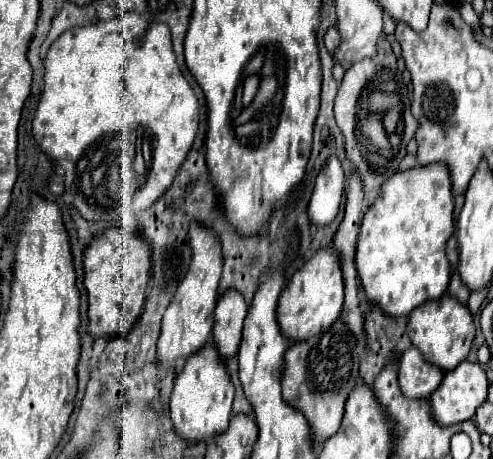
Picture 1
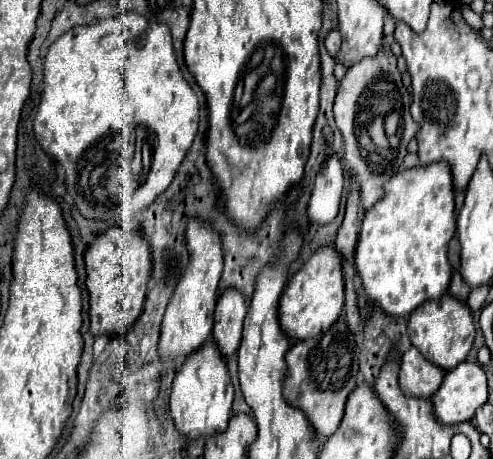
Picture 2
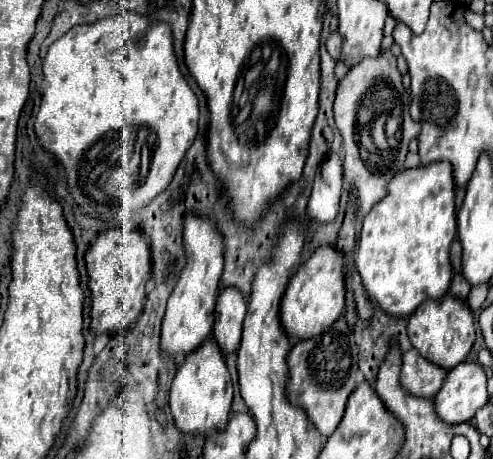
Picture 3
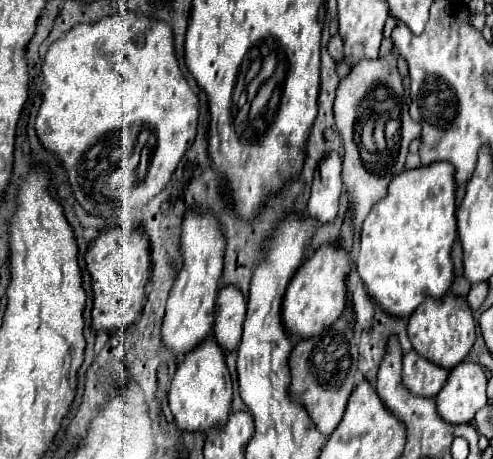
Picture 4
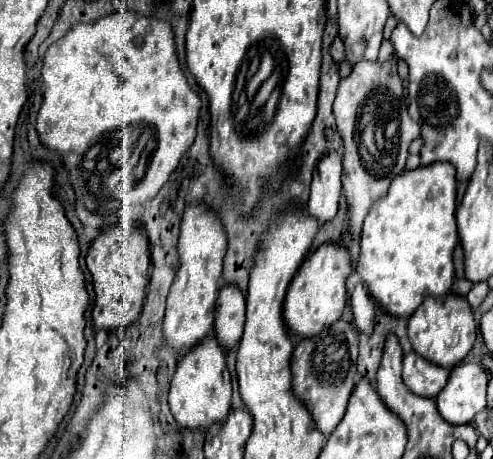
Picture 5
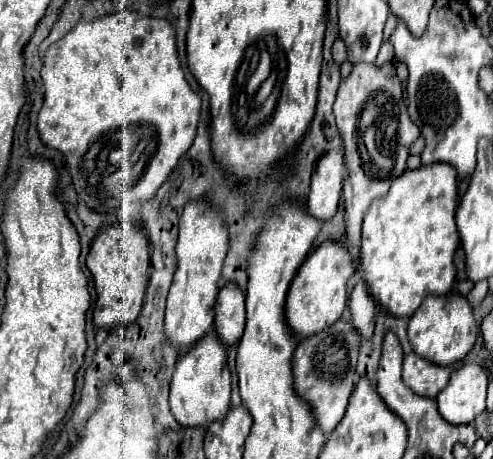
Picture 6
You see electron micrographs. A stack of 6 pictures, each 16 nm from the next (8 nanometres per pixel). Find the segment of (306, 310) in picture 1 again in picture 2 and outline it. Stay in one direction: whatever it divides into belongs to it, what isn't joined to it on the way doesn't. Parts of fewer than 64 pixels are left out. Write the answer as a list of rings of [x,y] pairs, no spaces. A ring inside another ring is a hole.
[[[324,246],[316,250],[288,280],[288,286],[280,298],[280,324],[288,338],[306,340],[328,330],[344,308],[344,256]]]

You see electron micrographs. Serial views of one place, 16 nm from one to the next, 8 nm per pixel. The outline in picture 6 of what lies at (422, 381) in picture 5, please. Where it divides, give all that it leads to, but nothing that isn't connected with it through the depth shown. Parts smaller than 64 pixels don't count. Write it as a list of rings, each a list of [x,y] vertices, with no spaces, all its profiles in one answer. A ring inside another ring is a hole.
[[[410,352],[404,358],[404,384],[420,394],[420,396],[428,396],[428,398],[436,398],[446,384],[450,382],[452,372],[456,372],[462,366],[462,362],[456,362],[452,366],[438,366],[432,364],[420,356],[416,356],[414,352]]]

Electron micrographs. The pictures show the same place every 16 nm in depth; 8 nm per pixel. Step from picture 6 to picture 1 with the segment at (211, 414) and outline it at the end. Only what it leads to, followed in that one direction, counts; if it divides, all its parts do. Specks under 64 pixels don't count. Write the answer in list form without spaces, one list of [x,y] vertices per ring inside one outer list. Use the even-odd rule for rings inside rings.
[[[208,342],[208,348],[202,348],[200,352],[196,352],[196,356],[192,356],[192,360],[186,360],[182,370],[174,378],[174,390],[170,396],[170,418],[176,432],[192,442],[224,432],[232,418],[232,398],[234,386],[230,382],[226,364],[222,356],[218,356],[216,346]]]

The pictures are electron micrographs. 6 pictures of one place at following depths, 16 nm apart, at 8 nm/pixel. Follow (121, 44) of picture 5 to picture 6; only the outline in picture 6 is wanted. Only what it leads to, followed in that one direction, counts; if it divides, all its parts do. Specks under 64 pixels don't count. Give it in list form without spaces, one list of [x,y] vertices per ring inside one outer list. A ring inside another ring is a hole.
[[[124,10],[124,12],[114,12],[102,18],[94,18],[92,22],[78,22],[64,38],[60,38],[56,44],[52,44],[44,56],[44,66],[42,66],[42,84],[44,84],[44,106],[38,114],[38,132],[42,140],[60,150],[66,156],[66,168],[72,174],[72,184],[80,198],[96,212],[116,212],[118,202],[130,200],[130,192],[136,190],[136,202],[144,202],[156,194],[160,184],[168,178],[172,168],[178,164],[180,156],[192,146],[194,136],[196,136],[196,126],[198,126],[198,116],[200,116],[200,96],[194,92],[180,68],[178,60],[178,50],[176,50],[176,30],[168,20],[156,20],[156,18],[146,18],[140,16],[138,12]]]

